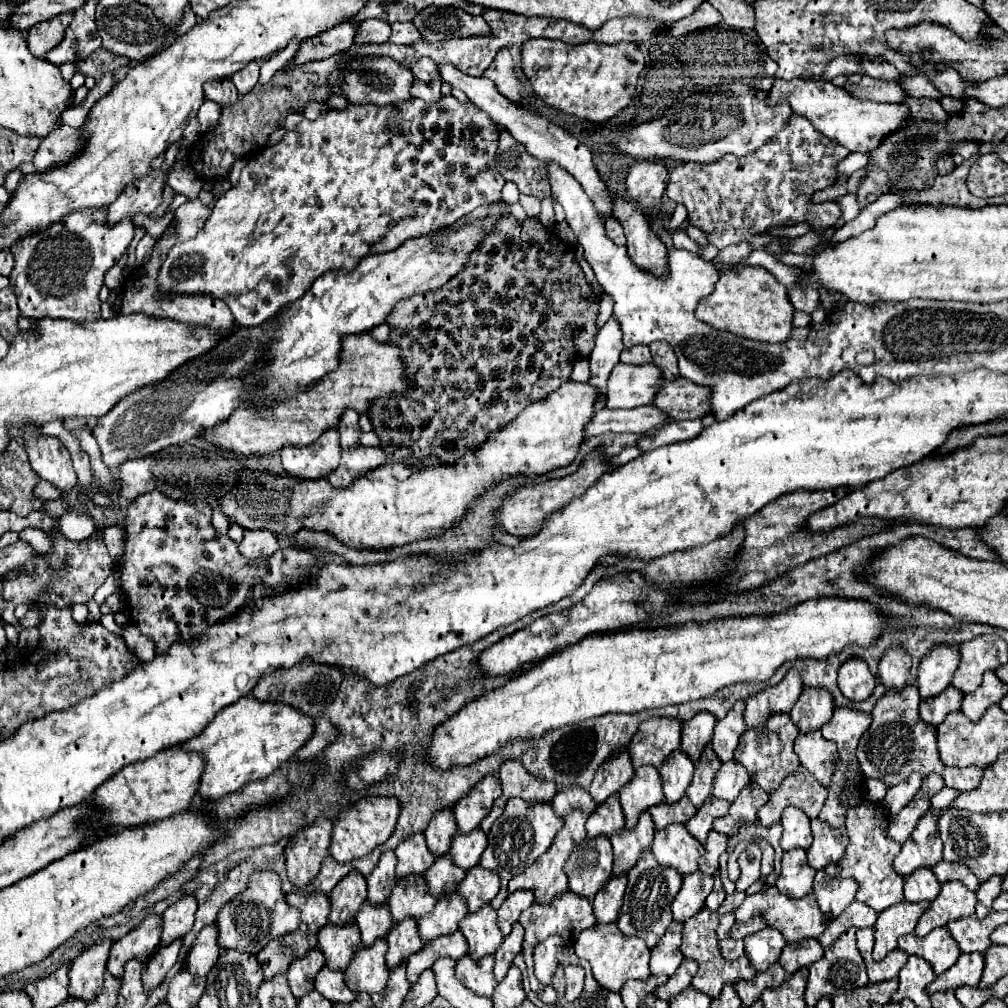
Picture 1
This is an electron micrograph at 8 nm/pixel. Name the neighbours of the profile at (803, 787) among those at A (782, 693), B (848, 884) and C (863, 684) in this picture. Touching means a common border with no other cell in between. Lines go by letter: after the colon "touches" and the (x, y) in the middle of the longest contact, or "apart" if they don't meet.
A: apart
B: apart
C: apart

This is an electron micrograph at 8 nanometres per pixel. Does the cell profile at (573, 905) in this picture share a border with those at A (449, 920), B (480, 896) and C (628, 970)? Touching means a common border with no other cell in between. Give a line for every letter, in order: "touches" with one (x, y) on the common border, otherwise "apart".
A: apart
B: apart
C: touches (584, 930)

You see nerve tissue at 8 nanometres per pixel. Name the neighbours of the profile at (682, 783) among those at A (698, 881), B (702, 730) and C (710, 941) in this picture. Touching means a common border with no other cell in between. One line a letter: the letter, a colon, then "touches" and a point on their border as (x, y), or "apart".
A: apart
B: touches (687, 755)
C: apart

